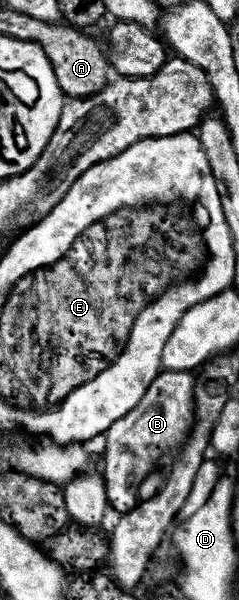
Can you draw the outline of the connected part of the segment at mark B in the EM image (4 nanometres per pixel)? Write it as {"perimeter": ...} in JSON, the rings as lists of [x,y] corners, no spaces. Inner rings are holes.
{"perimeter":[[[159,370],[138,404],[106,431],[106,452],[102,455],[100,471],[106,484],[107,501],[115,512],[132,510],[140,499],[134,486],[141,484],[173,447],[178,449],[185,444],[195,422],[194,377],[188,371]]]}

